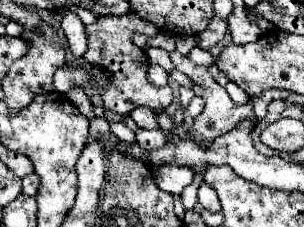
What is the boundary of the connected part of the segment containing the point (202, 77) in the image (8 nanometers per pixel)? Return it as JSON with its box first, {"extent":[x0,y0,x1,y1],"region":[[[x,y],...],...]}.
{"extent":[171,52,253,146],"region":[[[171,52],[171,60],[173,60],[173,64],[175,64],[177,70],[181,70],[181,72],[187,74],[193,82],[197,82],[197,84],[201,84],[201,86],[205,88],[205,92],[203,92],[205,108],[203,108],[203,112],[195,118],[195,124],[193,124],[193,128],[195,128],[195,132],[197,132],[197,136],[199,136],[199,140],[201,140],[203,146],[211,144],[217,136],[227,134],[231,128],[235,128],[235,124],[239,124],[239,120],[243,120],[243,118],[253,118],[253,104],[251,104],[251,102],[249,102],[247,106],[237,106],[237,104],[233,104],[233,100],[229,98],[229,94],[225,92],[225,88],[219,86],[219,84],[211,78],[209,68],[193,64],[189,58],[181,56],[179,52]]]}

